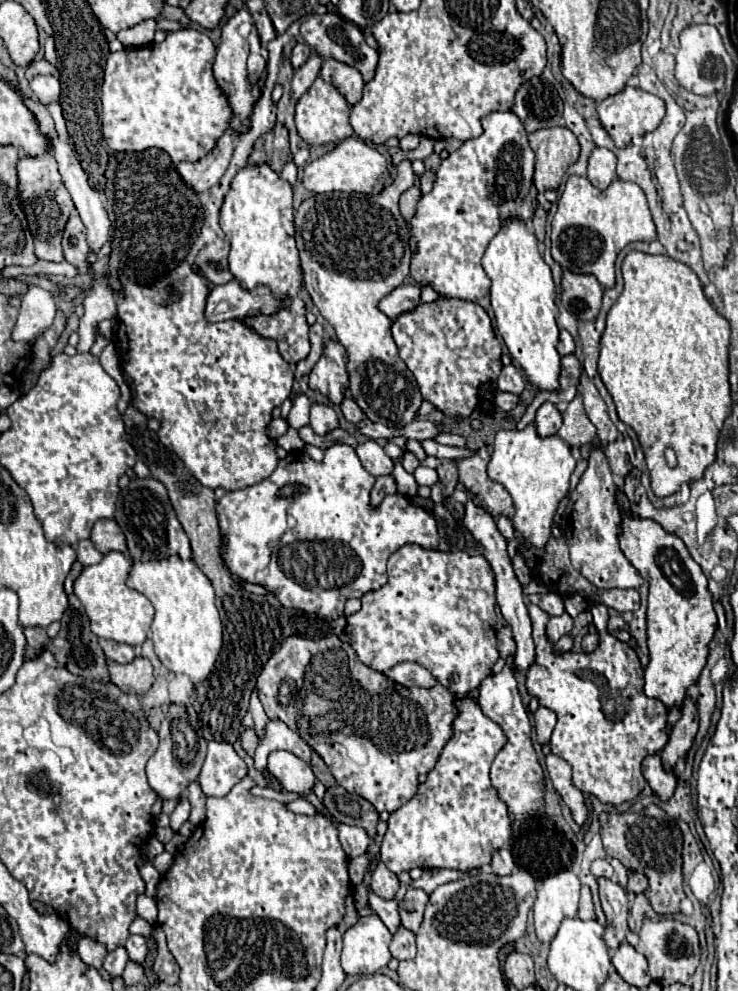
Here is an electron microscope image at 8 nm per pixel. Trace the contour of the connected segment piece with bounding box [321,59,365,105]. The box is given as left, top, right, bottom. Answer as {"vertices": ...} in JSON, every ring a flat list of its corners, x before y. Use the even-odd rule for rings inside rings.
{"vertices":[[325,59,323,69,321,69,321,77,325,81,335,83,337,89,345,95,349,105,355,105,361,99,365,83,361,79,361,73,357,73,357,69,353,69,351,65,345,65,337,59]]}

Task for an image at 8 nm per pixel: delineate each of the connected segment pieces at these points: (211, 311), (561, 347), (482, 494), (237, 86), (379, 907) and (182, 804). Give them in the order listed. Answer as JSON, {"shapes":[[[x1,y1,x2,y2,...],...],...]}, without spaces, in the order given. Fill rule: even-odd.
{"shapes":[[[233,279,225,285,213,287,207,299,205,317,209,321,227,321,227,319,239,319,245,317,257,317,257,315,273,315,285,309,285,301,277,301,273,297,271,289,265,285,259,285,257,289,241,289,239,281]],[[561,329,561,337,559,337,559,343,557,343,557,351,559,351,561,357,563,357,563,355,571,355,571,353,575,351,573,337,571,337,565,329]],[[485,445,473,457,459,461,459,481,467,487,469,493,477,497,477,501,481,501,481,505,485,505,485,509,489,509,489,513,493,513,493,519,501,515,513,519,513,499,499,483,487,477,487,463,491,453,493,447]],[[239,9,223,27,223,37,221,37,221,45,217,47,217,57,215,57,215,65,213,65,213,75,215,75,215,81,217,85,225,91,225,95,229,97,229,103,231,103,231,109,235,115,239,115,243,119,243,127,239,129,239,133,243,133,247,127,249,127,249,113,253,109,253,103,259,99,261,95,261,89,263,89,263,75,259,77,251,77,249,69,247,69,247,59,251,55,251,51,257,51,261,49,259,45,259,37,257,37,257,31,253,29,251,35,245,39,241,37,239,33,239,25,241,23,251,23,253,25,253,19,249,15,247,9]],[[369,890,368,904,386,925,391,934,395,934,401,924,398,901,393,899,384,903,384,899,379,899,375,893]],[[179,797,179,803,175,807,175,811,171,813,171,827,173,831,177,831,177,827,189,819,189,801,185,797]]]}

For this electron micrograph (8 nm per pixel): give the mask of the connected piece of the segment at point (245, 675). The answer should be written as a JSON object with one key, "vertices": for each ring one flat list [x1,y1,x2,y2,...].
{"vertices":[[133,405,127,407,123,415,123,423,127,429,127,437,137,451,137,457,149,467,151,475,159,479,167,491,169,499,173,503,173,509,177,513,177,519,181,521,189,541,191,541,191,551,193,551,193,561,199,565,199,569,209,577,209,581,215,587,217,595,217,609,223,621,223,647,217,657,217,665,213,673,201,683,195,685,195,699,193,707,197,711,199,727,205,737,205,741,229,741,235,745,239,737,239,727,243,725,243,717,249,711,249,697,255,689,255,681,265,665,265,661,271,657,273,647,275,647,275,633,277,633,277,647,283,639,283,635,305,635,307,639,321,639,325,635,335,633,333,621,319,619,317,615,303,615,289,611,281,607,281,603,273,595,253,595,243,591,243,587,231,577,229,569,223,565,221,559,221,547,223,547,223,537,217,521,217,511,215,511,215,495,213,489,201,485,183,465,183,461,175,453,165,453,165,447,159,443,157,435,149,431,147,427,147,417,139,413]]}

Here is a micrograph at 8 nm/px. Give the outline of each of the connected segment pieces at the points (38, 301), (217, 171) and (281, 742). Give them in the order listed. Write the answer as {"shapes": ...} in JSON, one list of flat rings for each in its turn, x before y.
{"shapes":[[[29,285,29,291,23,295,21,301,21,311,13,329,13,339,35,341,53,323,55,311,55,299,47,289,39,285]],[[227,129,209,155,205,155,197,163,179,163,177,173,181,173,185,185,189,185,189,189,193,189,197,195,213,187,231,161,237,137,239,133,235,129]],[[271,719,269,725,265,725,265,733,259,737,259,745,253,757,257,771,263,771,267,767,267,755,275,749,287,749,307,763,311,757,311,747,293,729,289,729,283,721]]]}

